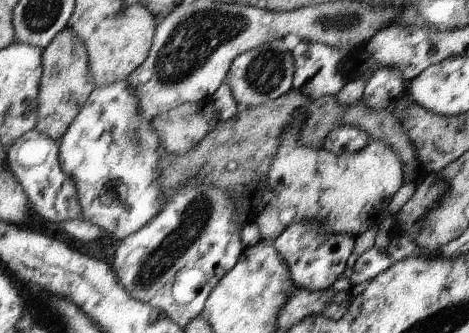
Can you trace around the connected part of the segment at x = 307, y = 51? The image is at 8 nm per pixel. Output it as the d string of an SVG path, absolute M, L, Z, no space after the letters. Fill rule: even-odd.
M301 41L291 54L296 60L293 90L306 94L312 100L338 95L348 81L346 72L340 74L336 68L342 62L338 48Z

